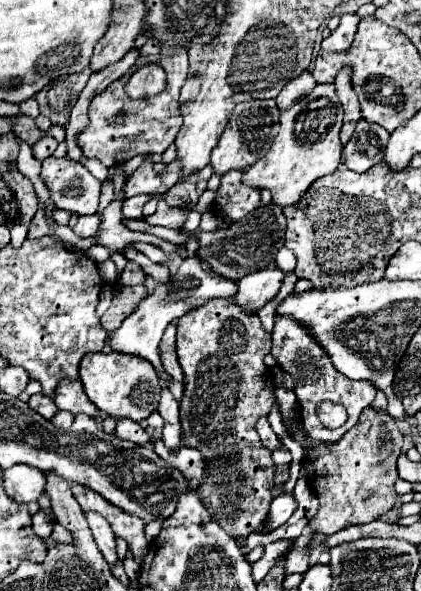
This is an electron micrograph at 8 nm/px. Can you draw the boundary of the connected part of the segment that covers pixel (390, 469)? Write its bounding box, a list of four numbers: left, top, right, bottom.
[293,406,403,536]

